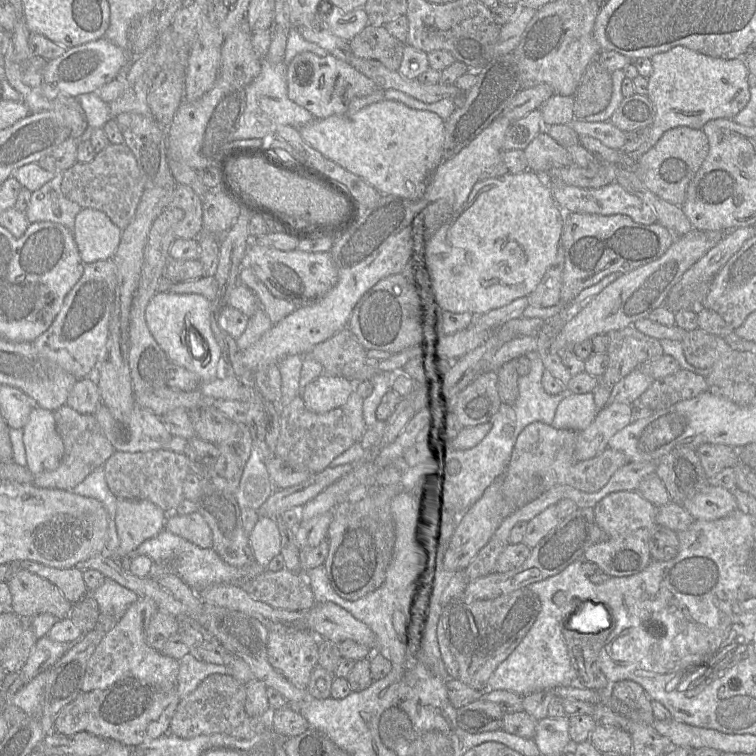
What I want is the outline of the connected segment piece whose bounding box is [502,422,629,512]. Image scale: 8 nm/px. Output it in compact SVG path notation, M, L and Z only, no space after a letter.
M533 422L525 427L515 443L502 480L502 494L511 512L518 509L516 501L533 477L541 477L544 492L555 486L569 485L582 492L594 493L602 489L611 476L629 462L624 453L609 447L594 458L577 461L574 458L577 436L576 431L556 429L542 422Z

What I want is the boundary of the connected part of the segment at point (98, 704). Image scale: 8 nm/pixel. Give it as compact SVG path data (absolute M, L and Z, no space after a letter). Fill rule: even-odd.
M128 677L104 690L80 692L76 699L60 710L54 721L54 728L61 735L88 732L135 748L169 733L170 722L179 702L176 689L162 692Z

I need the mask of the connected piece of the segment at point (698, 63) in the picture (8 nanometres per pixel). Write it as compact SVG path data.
M675 46L666 52L655 54L651 58L651 62L653 71L648 78L648 97L655 107L655 119L649 138L637 150L628 153L634 162L638 162L641 156L650 150L666 131L679 126L702 129L710 120L733 119L750 100L749 70L742 57L730 60L713 58L684 46Z

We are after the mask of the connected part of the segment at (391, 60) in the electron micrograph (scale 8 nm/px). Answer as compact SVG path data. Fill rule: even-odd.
M367 25L349 41L353 54L358 58L381 62L390 70L398 70L405 44L392 36L384 26Z

